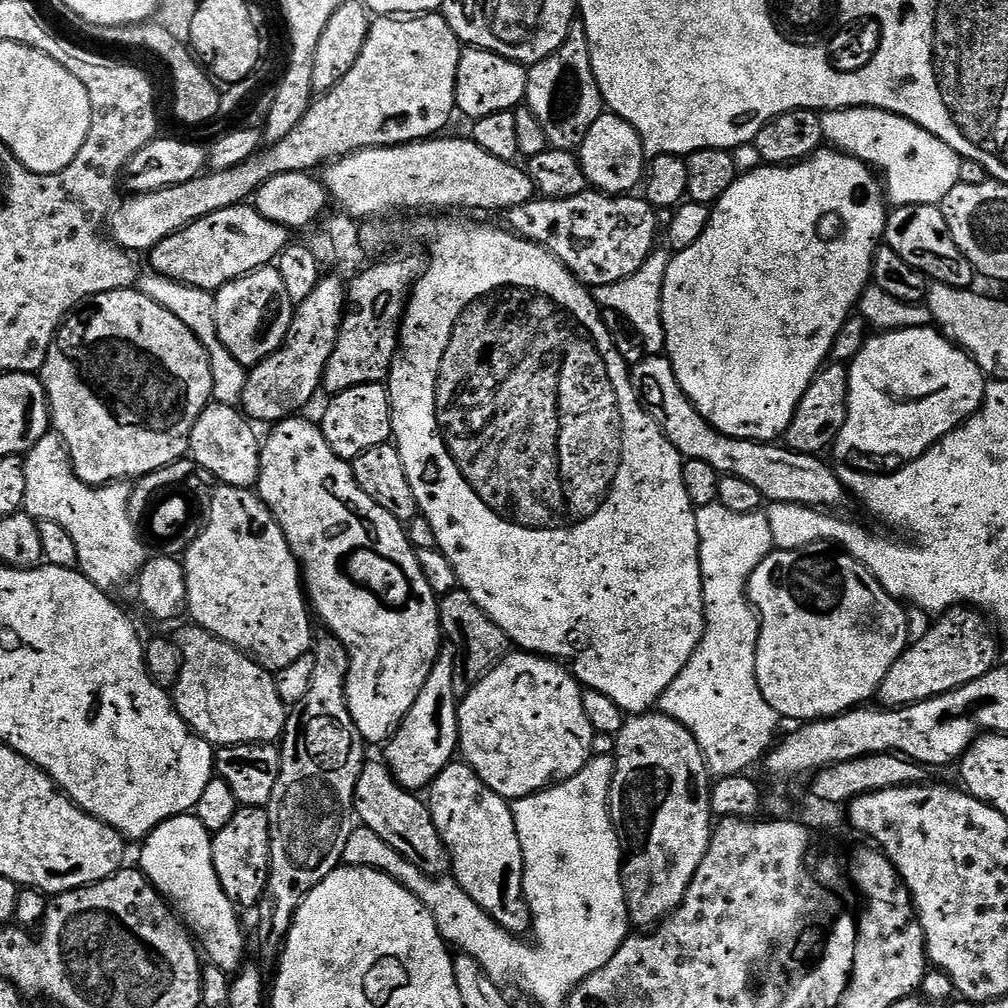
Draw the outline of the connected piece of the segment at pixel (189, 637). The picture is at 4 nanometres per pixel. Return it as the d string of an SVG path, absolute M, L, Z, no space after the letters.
M187 627L178 635L182 666L174 689L176 713L188 723L195 735L213 746L229 748L239 744L271 744L279 741L284 735L290 708L280 697L275 675L247 652L240 652L224 640L209 634L204 628Z

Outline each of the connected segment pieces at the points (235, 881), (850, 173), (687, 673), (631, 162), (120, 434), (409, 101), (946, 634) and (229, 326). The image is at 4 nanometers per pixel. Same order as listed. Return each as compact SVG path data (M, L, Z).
M237 807L234 818L212 838L214 870L222 890L241 909L255 909L264 897L270 870L270 822L264 808Z
M831 146L821 148L810 158L799 160L796 164L761 166L752 172L737 175L730 190L726 190L726 194L722 194L722 198L712 208L710 223L702 237L688 250L677 252L671 257L664 275L663 302L660 304L664 352L674 366L678 386L682 386L692 405L713 428L727 436L761 442L779 441L788 431L790 422L796 416L796 408L811 386L812 379L825 367L839 331L857 311L860 296L870 286L872 259L884 240L884 227L888 224L889 211L881 177L858 158L847 156L845 152L838 152Z
M717 502L705 508L696 509L696 525L698 526L700 569L702 570L702 586L704 587L704 637L700 639L700 645L696 647L696 652L693 654L691 662L685 666L682 670L682 674L680 674L668 687L667 691L664 692L664 697L660 699L658 708L665 716L674 718L679 724L686 726L686 730L690 730L690 734L698 742L698 746L702 750L705 760L708 761L709 773L711 773L713 777L719 778L721 776L734 776L748 770L748 767L750 767L760 755L761 759L774 744L772 735L776 732L778 717L775 710L766 702L766 698L762 698L762 690L758 686L758 678L756 677L756 647L758 646L758 638L760 637L760 617L756 615L756 609L753 608L752 602L748 598L748 583L750 582L750 578L754 574L754 570L758 570L758 566L763 560L774 551L774 545L772 535L770 534L770 522L763 511L751 512L750 514L738 514L735 510L726 510L726 506L722 506Z
M605 114L590 126L590 134L578 150L580 165L586 174L589 185L595 191L606 192L610 196L623 196L637 191L646 176L646 161L640 135L630 122L620 116Z
M135 287L103 292L93 296L91 301L85 303L79 311L69 315L61 324L60 331L52 339L52 345L46 354L46 362L38 375L44 381L44 392L48 396L51 427L54 429L55 435L63 440L64 447L68 449L72 472L78 479L97 486L132 482L141 476L148 476L152 472L170 466L175 460L185 459L188 456L188 439L194 430L194 422L198 422L202 410L207 408L212 400L212 367L202 342L198 342L198 338L194 338L194 334L190 330L186 330L186 326L182 326L182 322L178 322L178 318L174 318L174 314L170 314L170 310L162 310L162 306L158 306L158 302L154 302L145 292L139 291Z
M425 14L411 18L382 16L373 19L368 25L366 46L362 46L362 54L358 54L358 62L354 62L350 74L346 74L346 78L342 78L338 86L313 99L302 122L294 126L294 130L282 142L271 145L267 149L269 152L261 151L230 170L211 171L209 174L195 176L190 182L133 195L129 204L121 203L111 213L111 239L129 254L148 254L158 246L158 242L178 234L186 226L218 210L226 210L255 197L259 188L276 175L291 172L311 173L312 168L319 169L329 162L339 160L341 156L361 152L363 148L393 148L395 144L415 144L418 140L426 140L443 133L440 131L447 126L452 112L454 116L457 111L456 79L461 51L460 39L456 37L454 30L450 30L450 22L442 14Z
M971 607L951 608L921 640L913 639L882 678L878 700L885 709L905 708L966 686L997 667L996 636L985 613Z
M274 266L260 268L242 279L232 280L226 286L217 288L214 295L218 338L222 338L222 346L234 354L239 364L261 364L267 356L284 345L295 307L283 285L280 272Z

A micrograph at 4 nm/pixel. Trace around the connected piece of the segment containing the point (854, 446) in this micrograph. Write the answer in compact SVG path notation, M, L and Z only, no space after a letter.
M932 326L907 328L897 332L876 332L869 335L864 342L864 348L847 365L847 370L848 413L846 414L846 422L842 426L834 445L834 452L837 452L840 456L897 456L900 462L917 460L922 454L926 454L926 450L930 450L930 446L934 446L939 440L946 438L946 434L950 434L959 424L964 424L968 421L980 408L981 404L984 403L984 390L986 387L984 372L963 348L953 343L943 331L937 330Z

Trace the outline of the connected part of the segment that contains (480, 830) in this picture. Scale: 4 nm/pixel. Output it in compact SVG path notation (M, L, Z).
M453 762L445 766L430 785L426 803L434 824L438 826L438 834L448 851L450 872L456 883L498 922L500 928L513 934L527 933L532 926L532 912L528 909L528 899L524 897L524 851L518 838L518 830L514 822L512 804L498 795L478 774L463 762Z

